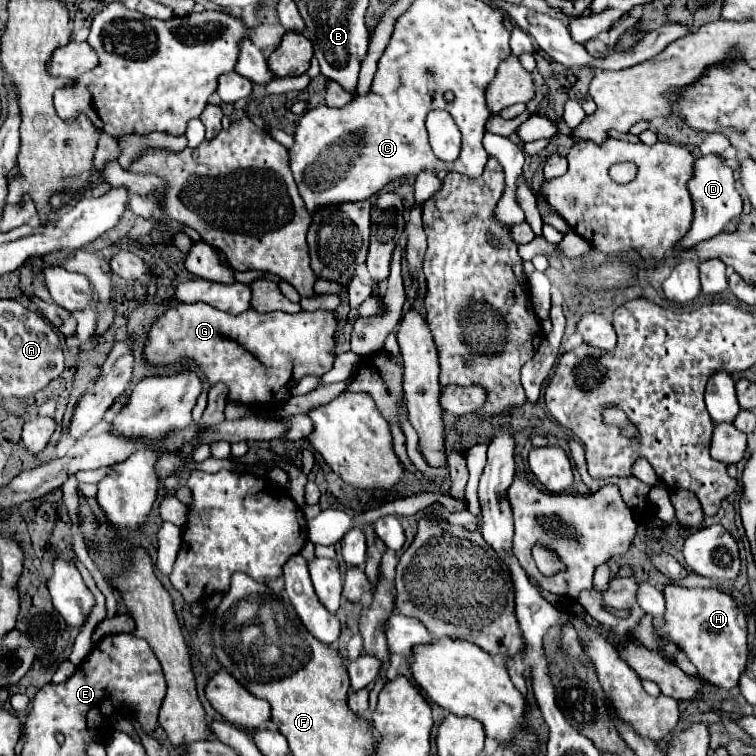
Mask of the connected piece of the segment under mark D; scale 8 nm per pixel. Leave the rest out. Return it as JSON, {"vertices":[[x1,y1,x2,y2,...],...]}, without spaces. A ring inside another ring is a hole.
{"vertices":[[710,153,694,161,692,177,688,181,688,191,694,203,694,221,690,225,690,231,676,243,676,247,672,247,672,253,682,253,706,239,712,239,714,235,724,231,728,221,732,221,742,213,742,197,736,191,734,183,736,183,734,171,718,155]]}

